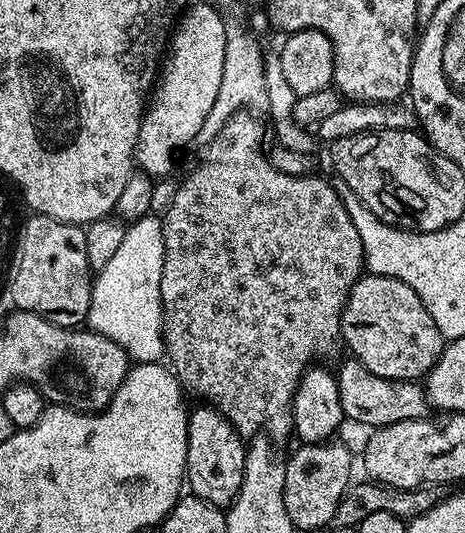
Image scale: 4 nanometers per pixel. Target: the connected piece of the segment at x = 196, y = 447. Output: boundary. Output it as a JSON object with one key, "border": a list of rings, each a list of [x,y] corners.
{"border":[[[205,403],[199,406],[199,409],[191,408],[188,413],[190,422],[184,481],[193,496],[219,507],[228,507],[236,499],[244,479],[247,446],[220,410]]]}

